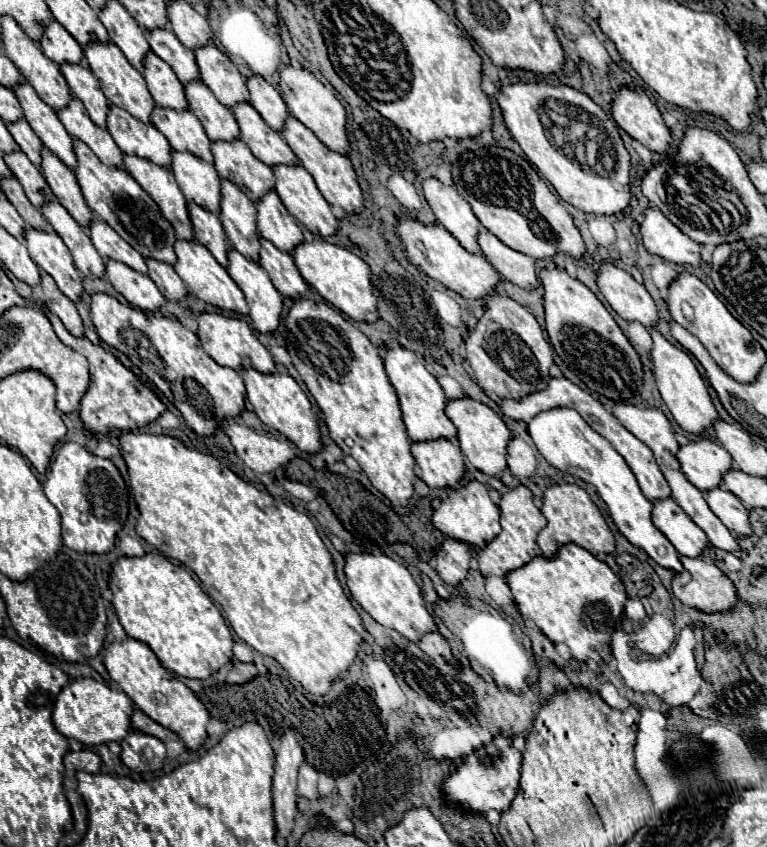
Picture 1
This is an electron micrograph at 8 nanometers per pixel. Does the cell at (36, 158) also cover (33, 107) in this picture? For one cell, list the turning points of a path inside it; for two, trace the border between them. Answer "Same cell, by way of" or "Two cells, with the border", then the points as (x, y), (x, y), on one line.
Two cells, with the border (24, 118), (30, 124), (30, 127), (32, 127), (34, 133), (36, 133), (36, 135), (40, 137), (41, 142), (45, 145), (45, 148)

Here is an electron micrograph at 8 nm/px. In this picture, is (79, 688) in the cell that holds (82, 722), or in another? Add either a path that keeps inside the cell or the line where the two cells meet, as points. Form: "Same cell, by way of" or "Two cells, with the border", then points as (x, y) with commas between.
Same cell, by way of (86, 717)

